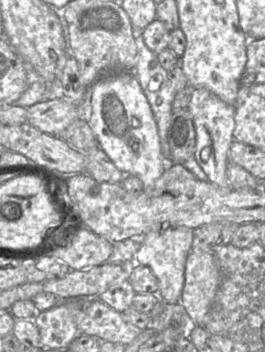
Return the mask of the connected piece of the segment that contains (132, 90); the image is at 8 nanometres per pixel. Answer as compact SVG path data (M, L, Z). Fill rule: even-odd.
M133 72L108 74L98 78L90 87L91 113L88 122L100 148L124 174L138 177L146 189L164 173L166 160L162 155L157 124L150 104Z

